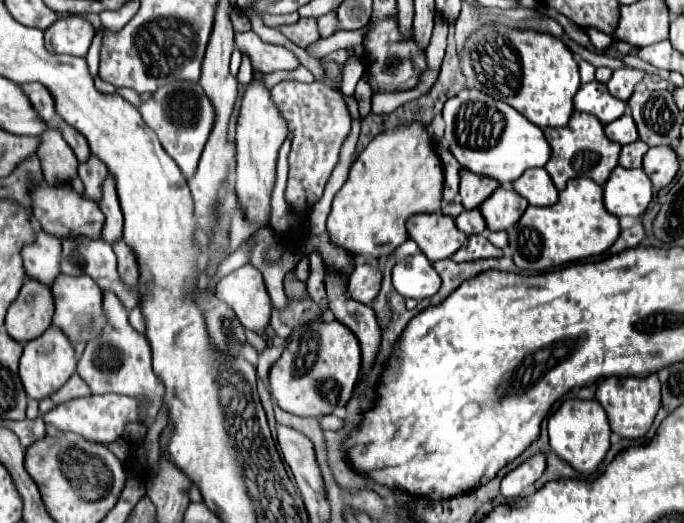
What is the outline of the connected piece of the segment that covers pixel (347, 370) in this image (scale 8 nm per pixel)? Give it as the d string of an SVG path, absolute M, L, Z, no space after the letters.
M338 320L308 322L294 328L282 356L270 370L270 394L278 406L296 416L322 418L336 406L346 406L360 376L360 344Z

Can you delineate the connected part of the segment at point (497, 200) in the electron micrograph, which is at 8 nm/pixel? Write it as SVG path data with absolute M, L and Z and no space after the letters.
M500 186L488 200L484 200L484 204L478 210L486 220L486 228L490 232L498 232L514 226L524 214L526 206L528 202L516 192L512 192L510 186Z

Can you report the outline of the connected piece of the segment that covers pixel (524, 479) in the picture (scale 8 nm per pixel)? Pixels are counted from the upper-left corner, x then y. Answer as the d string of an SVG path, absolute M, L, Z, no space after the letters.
M536 454L532 458L528 458L522 466L518 466L516 470L508 472L504 478L502 478L502 484L500 484L500 494L506 498L506 500L514 500L514 498L520 498L528 486L532 486L540 476L542 472L546 470L546 456L544 454Z

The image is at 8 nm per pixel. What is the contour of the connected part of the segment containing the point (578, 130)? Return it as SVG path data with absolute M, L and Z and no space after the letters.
M574 112L570 116L570 122L562 128L546 128L544 136L552 148L552 156L548 164L544 166L558 190L566 188L566 182L570 178L586 176L592 178L596 184L604 184L610 176L610 172L618 166L618 156L620 156L620 144L608 140L604 136L602 124L596 116L586 114L586 112Z

